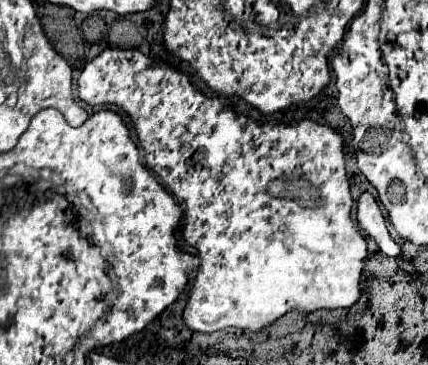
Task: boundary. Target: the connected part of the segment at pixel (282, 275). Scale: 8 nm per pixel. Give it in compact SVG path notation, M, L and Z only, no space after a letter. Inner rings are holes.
M105 49L101 55L97 55L93 61L85 65L85 69L79 75L79 99L87 105L117 105L121 107L133 121L137 139L145 151L147 165L165 181L169 191L175 195L175 199L183 205L185 211L185 223L183 223L183 235L189 245L197 249L199 257L199 269L197 277L187 301L187 307L183 311L185 325L193 331L219 331L225 327L239 327L249 331L259 331L267 325L271 325L275 319L285 315L291 309L301 311L317 311L317 309L339 309L339 307L351 307L359 295L359 275L363 269L363 259L367 257L367 243L363 233L353 225L351 219L351 193L349 193L349 179L345 175L345 153L343 153L343 141L341 137L329 129L327 125L319 125L315 121L301 121L295 125L281 125L281 123L265 123L259 125L243 115L233 113L229 107L225 107L217 97L205 97L199 93L187 75L181 71L171 69L165 63L157 63L135 49ZM203 149L205 159L199 163L191 163L191 155Z

